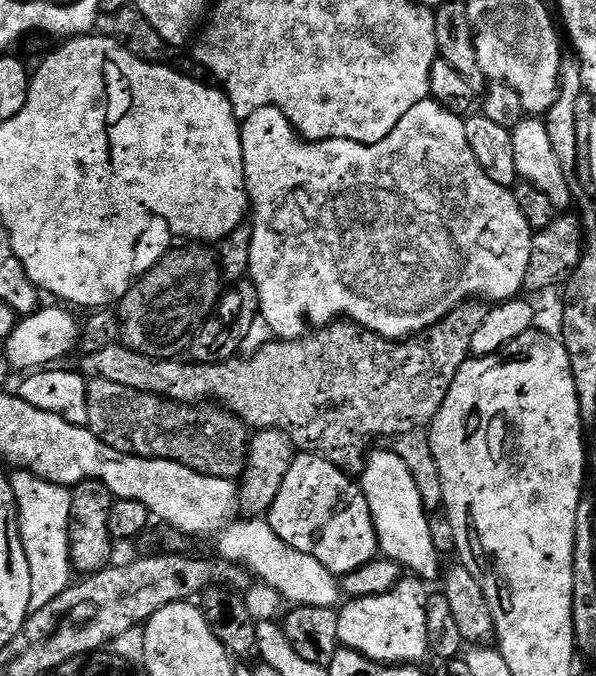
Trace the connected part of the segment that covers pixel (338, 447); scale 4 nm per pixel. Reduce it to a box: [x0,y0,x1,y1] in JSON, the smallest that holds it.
[78,302,488,474]

